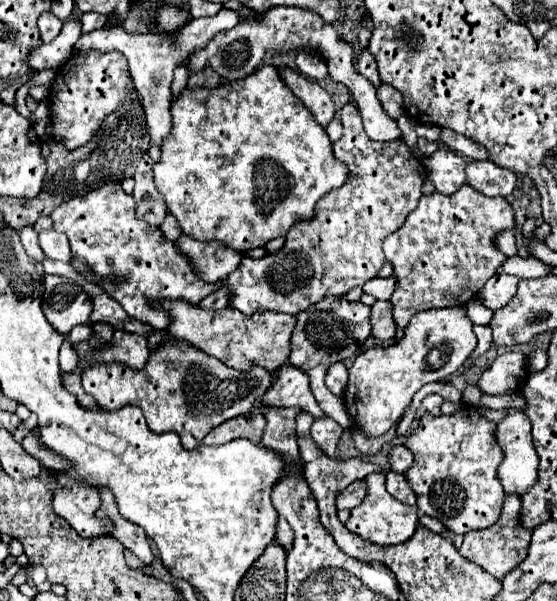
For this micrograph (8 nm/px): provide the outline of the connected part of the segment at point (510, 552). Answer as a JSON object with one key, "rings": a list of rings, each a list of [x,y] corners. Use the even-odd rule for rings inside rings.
{"rings":[[[506,494],[506,504],[502,508],[502,516],[500,520],[492,526],[492,528],[486,528],[486,530],[478,530],[478,532],[468,532],[464,536],[464,542],[462,542],[462,548],[460,548],[460,554],[482,566],[486,572],[490,572],[494,578],[502,580],[512,568],[516,568],[522,558],[526,558],[526,550],[528,550],[528,544],[530,544],[530,536],[532,536],[532,530],[524,528],[520,524],[520,508],[522,508],[522,502],[518,496],[510,496]]]}

